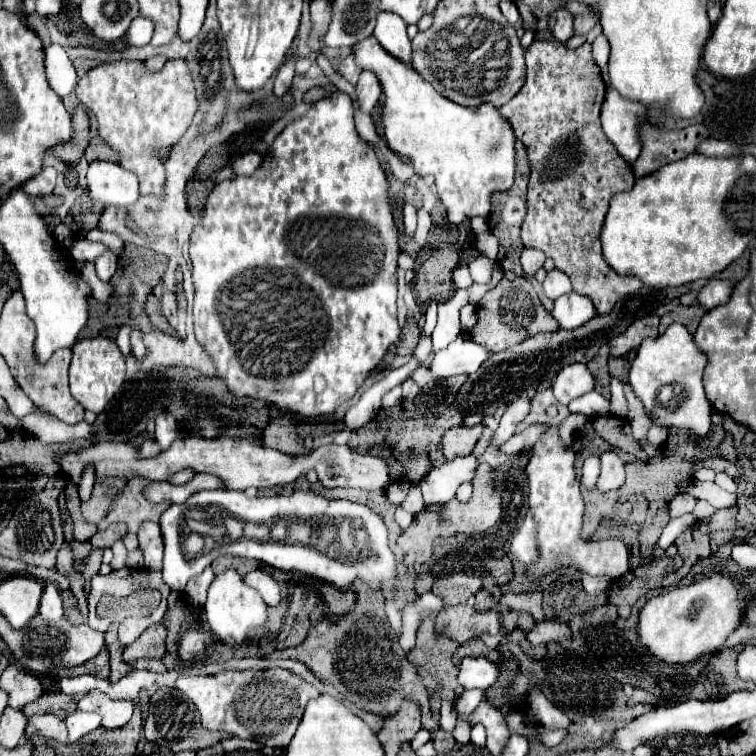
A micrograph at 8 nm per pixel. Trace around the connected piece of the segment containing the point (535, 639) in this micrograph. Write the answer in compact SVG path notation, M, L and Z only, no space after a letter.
M541 621L535 623L535 627L527 633L527 639L531 645L541 645L541 643L549 643L549 641L561 641L561 639L569 639L571 631L567 625L559 623L559 621Z

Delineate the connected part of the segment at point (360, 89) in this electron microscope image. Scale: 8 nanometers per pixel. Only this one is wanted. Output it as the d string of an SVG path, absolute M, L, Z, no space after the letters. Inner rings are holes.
M363 71L359 77L359 83L357 83L357 97L359 97L361 109L371 111L377 105L381 93L383 93L383 89L381 89L377 75L373 71Z

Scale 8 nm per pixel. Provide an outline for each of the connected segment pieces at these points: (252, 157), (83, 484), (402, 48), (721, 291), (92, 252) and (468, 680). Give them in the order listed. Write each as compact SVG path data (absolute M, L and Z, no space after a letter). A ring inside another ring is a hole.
M249 151L249 153L241 155L241 157L237 157L231 163L231 169L233 169L235 175L251 175L259 167L259 163L261 163L261 155Z
M87 469L79 481L79 497L83 501L87 501L91 497L91 491L93 491L93 485L95 485L95 475L93 475L93 469Z
M381 13L373 37L389 55L393 55L405 65L411 65L411 41L407 37L405 27L407 25L403 23L403 19L399 19L399 15Z
M707 281L707 285L699 291L699 301L707 309L715 309L717 305L725 303L733 291L733 285L729 281Z
M75 241L71 245L71 255L75 261L93 261L97 255L101 255L103 251L107 251L107 247L103 247L101 243L91 243L91 241Z
M467 657L459 665L457 681L465 689L489 689L499 677L499 669L495 663L491 663L487 657Z

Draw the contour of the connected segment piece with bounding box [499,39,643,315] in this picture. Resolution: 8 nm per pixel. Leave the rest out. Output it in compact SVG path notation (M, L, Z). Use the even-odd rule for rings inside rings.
M537 39L525 51L527 59L527 79L519 95L505 103L499 113L509 121L515 137L519 137L527 149L531 163L529 191L527 191L527 215L521 225L521 239L527 249L539 249L545 257L555 261L555 267L563 271L571 283L573 291L591 299L595 313L609 313L615 303L637 291L643 283L629 275L617 275L609 263L603 259L603 249L599 233L609 209L609 199L615 193L629 191L635 185L631 165L617 153L613 143L601 129L599 111L605 97L605 83L601 79L601 69L595 65L591 55L591 43L583 43L577 49L567 49L561 41Z

